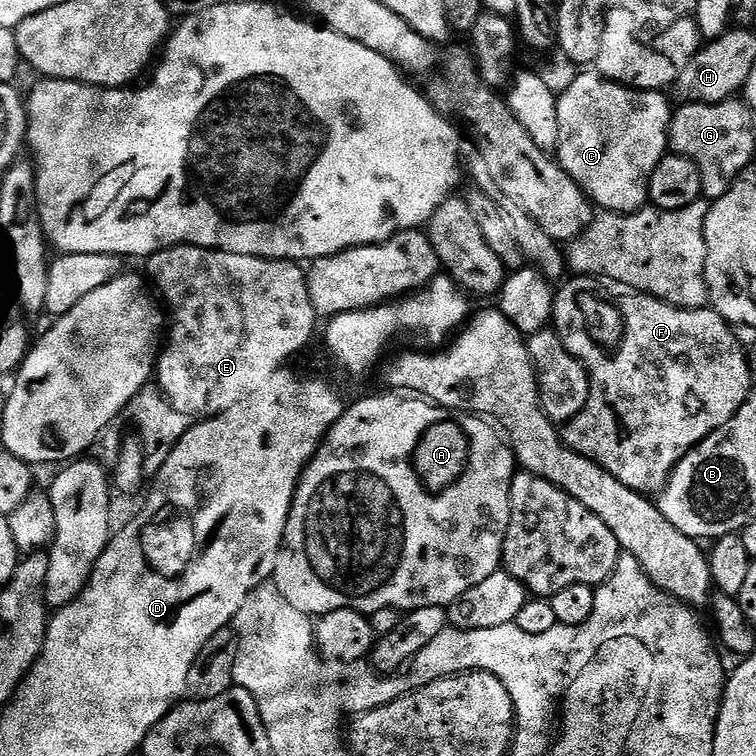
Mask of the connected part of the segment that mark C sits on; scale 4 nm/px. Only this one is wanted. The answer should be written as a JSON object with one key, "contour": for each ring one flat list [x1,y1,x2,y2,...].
{"contour":[[584,70,581,76,576,76,568,84,568,89,558,96,558,142,556,143,555,159,558,161,564,173,570,178,574,178,574,182,580,189,584,191,585,196,592,201,597,209,605,212,619,212,627,214,629,212,639,212,641,208,649,203,648,187,650,186,650,178,654,174,654,166,658,166,660,159,669,151,668,146,668,127,672,121,673,105,668,105,668,100,663,91,644,91,642,89,628,88,626,85,616,84,612,80,601,76,596,70]]}

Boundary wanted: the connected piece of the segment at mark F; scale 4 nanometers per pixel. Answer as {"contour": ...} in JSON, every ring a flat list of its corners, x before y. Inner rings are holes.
{"contour":[[572,278,569,284,561,283,555,289,554,299,552,301,552,318,551,323,554,325,555,331,560,333,562,342,566,346,566,350,570,350,570,354,575,360,588,371,588,381,590,382,590,394,586,406,573,420,563,425,562,435,564,437,564,445,570,450,574,450,579,456,590,458,598,466,602,466,610,474,614,474,614,478,618,478,628,488,633,488,635,492,645,494,659,493,664,487,664,483,670,478,670,474,678,466,678,462,682,462,682,458,688,451,700,444,710,434,714,434,714,430,718,430,718,426,726,426,726,422,730,422,730,418,734,418,734,414,738,414,738,410,746,402,746,398,754,391,754,373,748,369,748,357,745,349,740,348,740,340,735,336,733,325,724,320,711,307,707,308,675,308,673,304,668,304,664,300,659,300,653,296,643,294,624,294,628,296,596,296,597,281,592,278]]}

